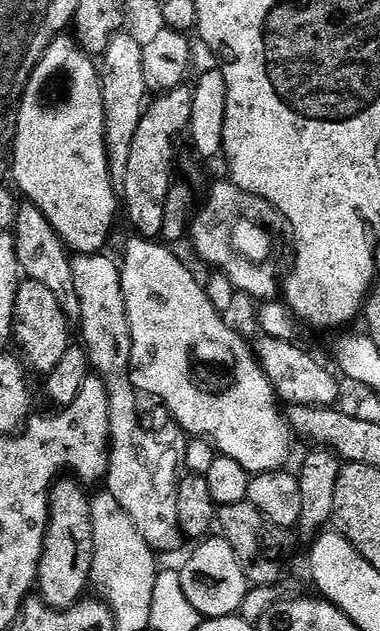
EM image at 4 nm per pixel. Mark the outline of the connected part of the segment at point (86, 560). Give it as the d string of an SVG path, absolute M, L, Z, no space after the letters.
M60 478L55 481L51 490L51 509L47 519L47 533L43 543L43 553L39 563L39 578L37 581L38 595L50 608L71 608L84 599L86 588L91 584L91 571L93 570L93 521L90 513L91 499L88 489L78 479Z

